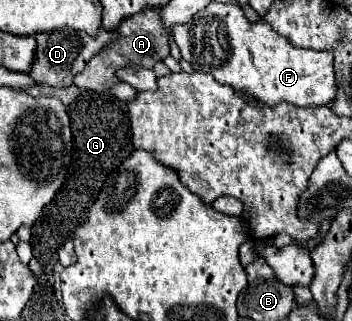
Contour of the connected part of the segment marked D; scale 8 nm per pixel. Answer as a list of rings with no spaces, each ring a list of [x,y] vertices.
[[[59,29],[57,33],[41,33],[41,37],[35,39],[37,39],[37,57],[29,75],[39,85],[69,87],[73,83],[73,77],[85,67],[85,63],[91,57],[95,57],[103,47],[107,47],[111,41],[115,41],[117,33],[99,29],[99,37],[89,37],[87,33],[77,33],[77,29]]]

